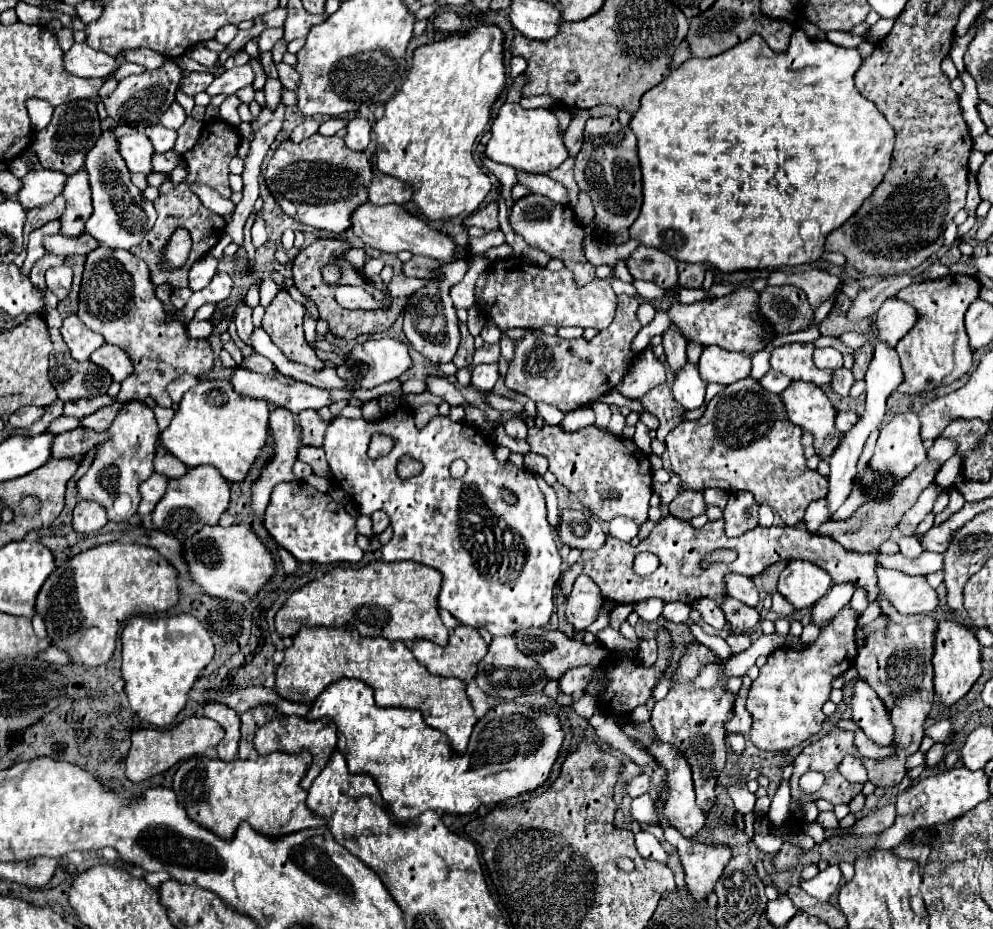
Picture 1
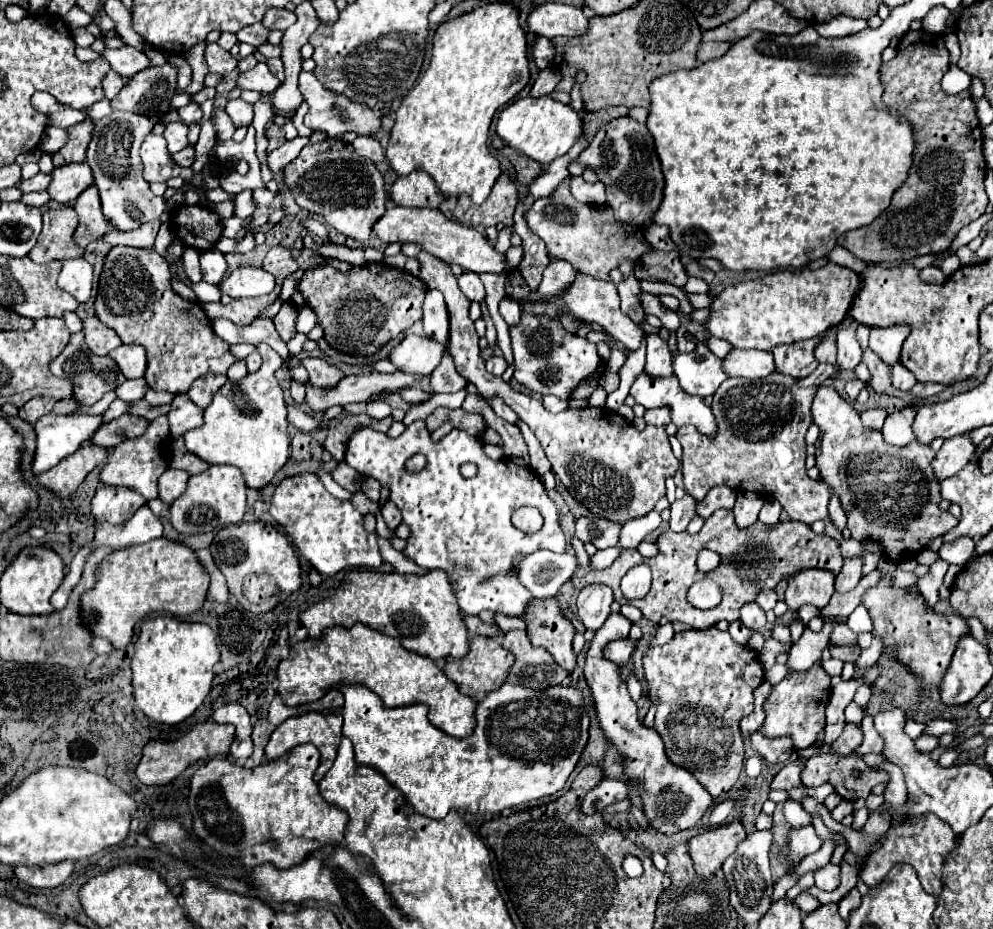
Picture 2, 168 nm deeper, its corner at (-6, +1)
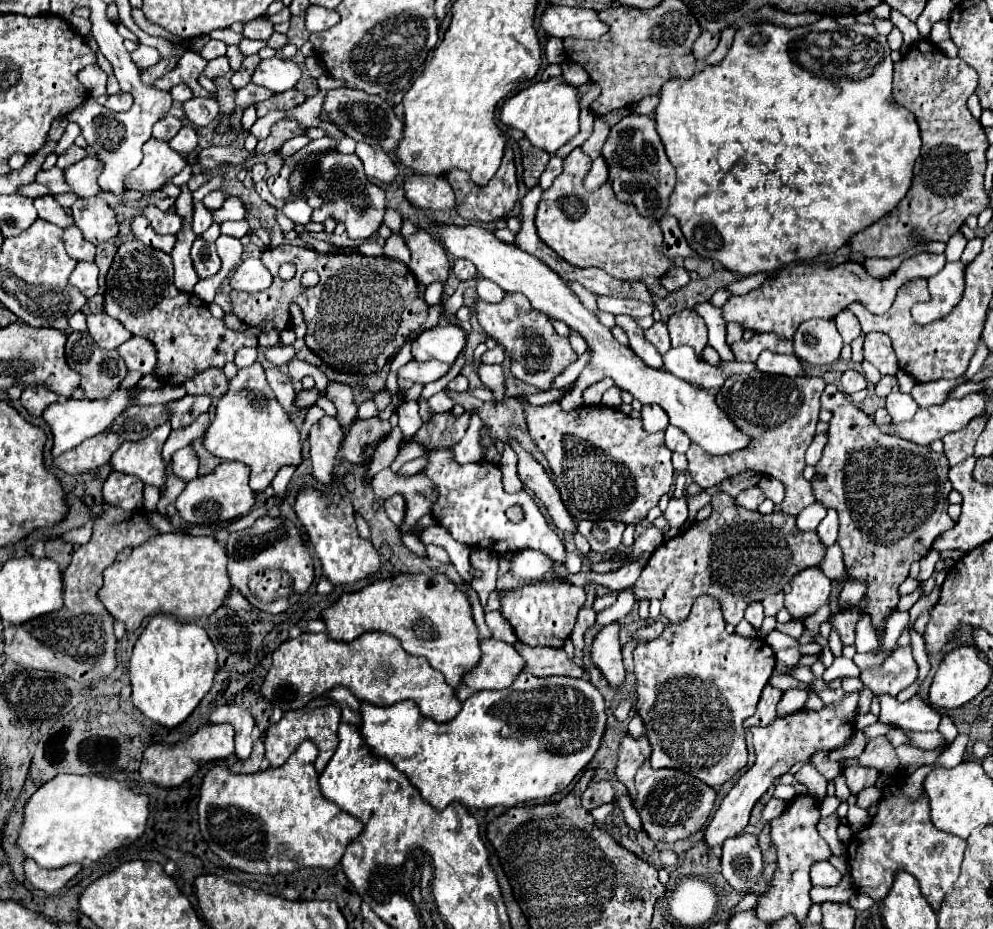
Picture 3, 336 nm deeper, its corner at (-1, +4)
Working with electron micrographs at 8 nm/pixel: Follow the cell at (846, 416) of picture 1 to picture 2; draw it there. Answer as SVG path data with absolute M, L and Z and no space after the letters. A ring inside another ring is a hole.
M869 409L869 411L863 411L861 413L863 423L869 425L869 427L875 427L875 429L881 429L883 427L885 417L887 417L887 411L885 409Z

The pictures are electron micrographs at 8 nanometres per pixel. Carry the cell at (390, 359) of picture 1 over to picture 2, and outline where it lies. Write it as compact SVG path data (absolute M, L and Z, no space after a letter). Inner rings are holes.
M407 335L401 343L395 345L391 353L391 361L397 369L405 373L421 373L431 375L433 369L441 363L445 355L445 345L419 335Z

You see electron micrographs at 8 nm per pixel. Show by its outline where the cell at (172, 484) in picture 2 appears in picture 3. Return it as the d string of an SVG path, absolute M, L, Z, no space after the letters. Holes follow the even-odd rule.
M190 446L178 450L172 456L172 472L178 478L182 478L184 482L190 482L190 480L194 480L198 476L198 458L194 456Z

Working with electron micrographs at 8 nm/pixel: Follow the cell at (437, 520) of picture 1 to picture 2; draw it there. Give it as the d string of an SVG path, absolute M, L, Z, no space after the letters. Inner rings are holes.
M421 419L413 421L397 439L389 439L369 427L361 427L355 431L353 439L349 439L345 463L365 477L389 483L389 501L401 509L403 523L411 527L405 555L421 567L447 571L459 607L465 615L479 615L483 609L489 609L493 613L501 611L511 617L523 617L531 595L525 587L521 587L521 583L517 583L515 575L505 575L505 571L509 571L509 567L513 567L513 563L529 551L549 549L563 553L567 547L555 503L547 497L537 473L517 467L509 459L489 459L481 441L461 429L453 429L439 443L433 443L425 421ZM415 453L425 455L427 465L423 471L411 473L405 463ZM467 461L477 465L477 475L471 479L465 479L459 471L459 467ZM523 505L537 507L545 519L543 527L533 535L527 535L511 525L511 513ZM487 575L489 581L483 581Z

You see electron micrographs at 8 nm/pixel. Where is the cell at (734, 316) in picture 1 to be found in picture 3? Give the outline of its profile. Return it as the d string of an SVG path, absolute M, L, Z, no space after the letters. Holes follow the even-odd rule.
M918 254L906 258L894 274L882 280L872 278L858 262L844 262L844 264L836 264L834 268L826 262L794 264L766 278L760 288L750 290L744 296L732 296L722 306L722 316L726 324L738 322L744 330L774 332L780 338L792 338L796 334L796 328L802 324L802 320L810 320L810 318L832 320L836 318L838 312L842 312L852 302L862 302L872 314L884 314L892 306L894 296L904 282L916 276L930 278L932 274L940 272L944 264L946 264L944 254Z

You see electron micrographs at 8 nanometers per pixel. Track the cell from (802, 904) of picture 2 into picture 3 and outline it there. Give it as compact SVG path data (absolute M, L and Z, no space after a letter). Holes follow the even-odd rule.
M844 874L842 882L834 888L818 888L814 886L810 890L810 898L812 902L820 904L820 902L848 902L848 898L856 892L854 884L852 884L852 876L850 874Z

